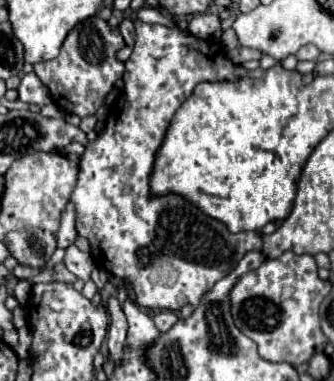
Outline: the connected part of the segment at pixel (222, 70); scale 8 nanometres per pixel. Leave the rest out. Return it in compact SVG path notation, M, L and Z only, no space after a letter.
M141 20L135 22L137 42L133 46L131 58L125 62L123 74L123 96L117 106L107 116L105 130L99 134L95 142L89 142L85 154L79 162L79 182L71 194L77 210L77 232L91 242L91 256L95 262L131 282L137 304L151 310L181 310L185 304L197 306L199 300L211 292L215 282L225 278L231 270L235 270L239 258L247 254L247 250L261 250L261 234L259 232L239 232L231 234L225 224L205 216L193 204L177 194L167 194L161 198L149 196L149 174L153 170L155 152L163 142L169 120L175 110L191 96L193 88L201 82L237 82L241 78L261 78L265 70L245 70L235 66L225 58L225 50L219 42L199 40L187 32L175 28L165 28L161 24L145 24Z

